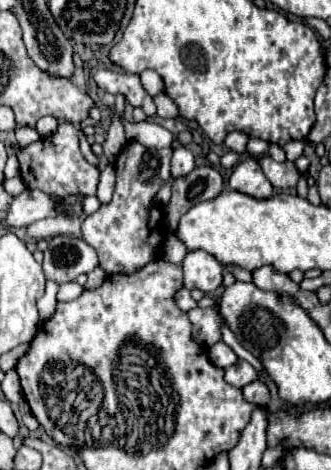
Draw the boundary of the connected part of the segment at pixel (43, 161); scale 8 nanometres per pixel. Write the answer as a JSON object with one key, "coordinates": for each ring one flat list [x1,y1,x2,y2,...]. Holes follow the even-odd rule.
{"coordinates":[[61,122,59,128,45,138,39,138,37,142,21,148,17,152,17,160,21,166,21,178,29,190,41,190,53,200,59,202,59,212,63,212,69,218,83,216,83,204,81,198,95,194,97,182,99,182,99,170,91,166,79,148,79,128,75,128,71,122],[67,196,77,196,79,200,73,204,65,204,63,200]]}

